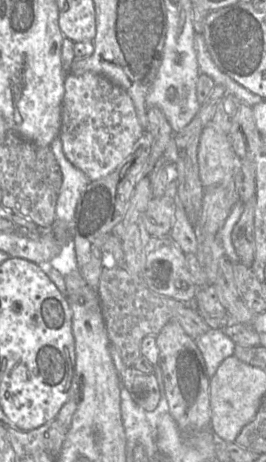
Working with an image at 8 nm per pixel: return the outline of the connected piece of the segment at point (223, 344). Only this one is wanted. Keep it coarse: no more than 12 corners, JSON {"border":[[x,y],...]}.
{"border":[[211,328],[195,341],[210,378],[236,344],[222,328]]}

